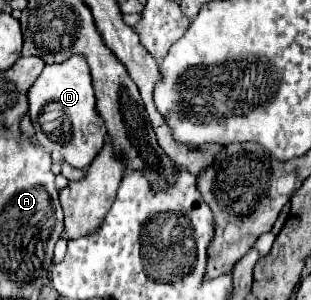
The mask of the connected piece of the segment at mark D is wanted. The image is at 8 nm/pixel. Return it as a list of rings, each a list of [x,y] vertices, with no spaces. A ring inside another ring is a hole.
[[[73,55],[63,63],[45,65],[27,95],[37,143],[51,153],[59,153],[71,167],[85,169],[101,151],[107,137],[105,123],[95,109],[95,93],[85,57]]]

